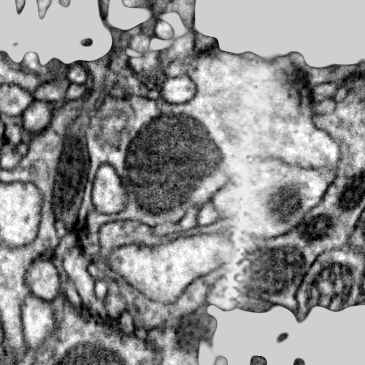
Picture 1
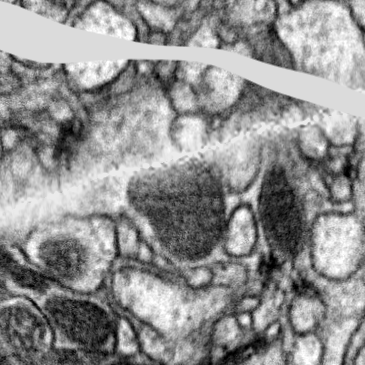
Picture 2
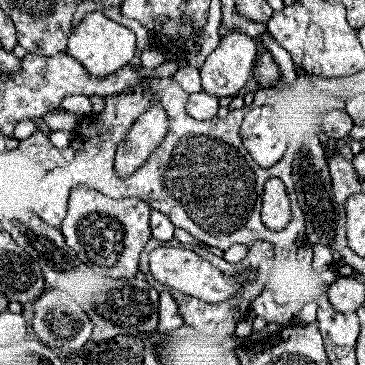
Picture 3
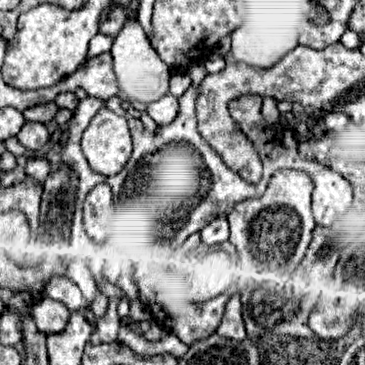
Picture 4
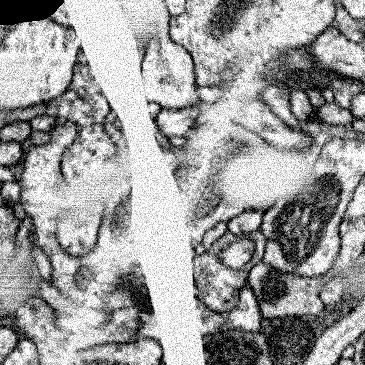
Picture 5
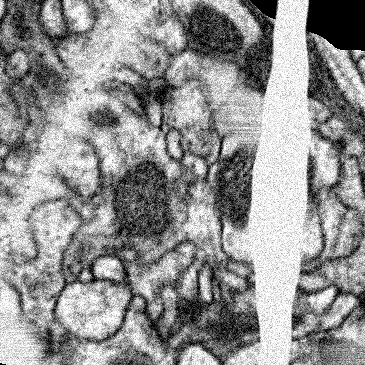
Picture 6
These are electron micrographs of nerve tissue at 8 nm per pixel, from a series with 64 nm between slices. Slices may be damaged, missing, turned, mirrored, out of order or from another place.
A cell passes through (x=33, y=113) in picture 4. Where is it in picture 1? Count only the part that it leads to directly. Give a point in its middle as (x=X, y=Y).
(x=50, y=93)

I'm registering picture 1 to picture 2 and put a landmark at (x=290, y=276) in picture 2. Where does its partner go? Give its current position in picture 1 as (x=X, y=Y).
(x=58, y=243)

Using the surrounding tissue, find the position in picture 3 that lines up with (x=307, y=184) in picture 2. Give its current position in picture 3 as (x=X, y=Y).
(x=333, y=165)

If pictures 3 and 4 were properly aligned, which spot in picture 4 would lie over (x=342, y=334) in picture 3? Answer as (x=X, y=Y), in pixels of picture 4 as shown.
(x=61, y=351)

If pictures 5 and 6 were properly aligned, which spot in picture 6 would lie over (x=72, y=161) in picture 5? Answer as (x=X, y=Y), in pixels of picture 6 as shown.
(x=39, y=225)

